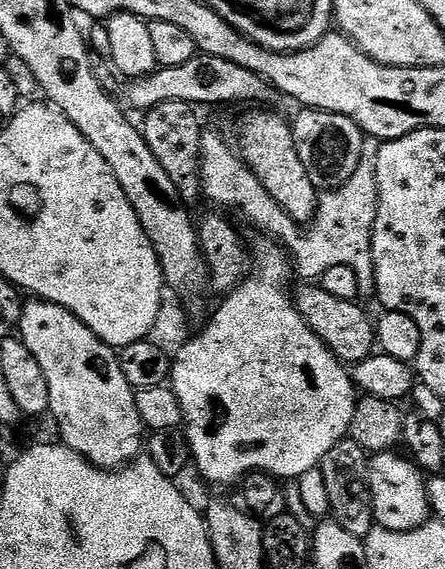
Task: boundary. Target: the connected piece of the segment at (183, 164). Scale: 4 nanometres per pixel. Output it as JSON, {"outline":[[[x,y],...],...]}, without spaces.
{"outline":[[[160,103],[156,107],[145,110],[140,128],[144,135],[144,143],[156,155],[160,167],[164,167],[168,179],[176,183],[176,191],[184,203],[191,203],[203,196],[200,172],[202,169],[202,134],[204,126],[198,118],[199,110],[188,103]]]}

